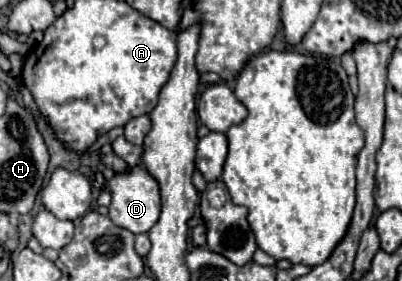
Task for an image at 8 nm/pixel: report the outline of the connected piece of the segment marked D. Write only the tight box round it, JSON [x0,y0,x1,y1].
[109,166,161,234]

